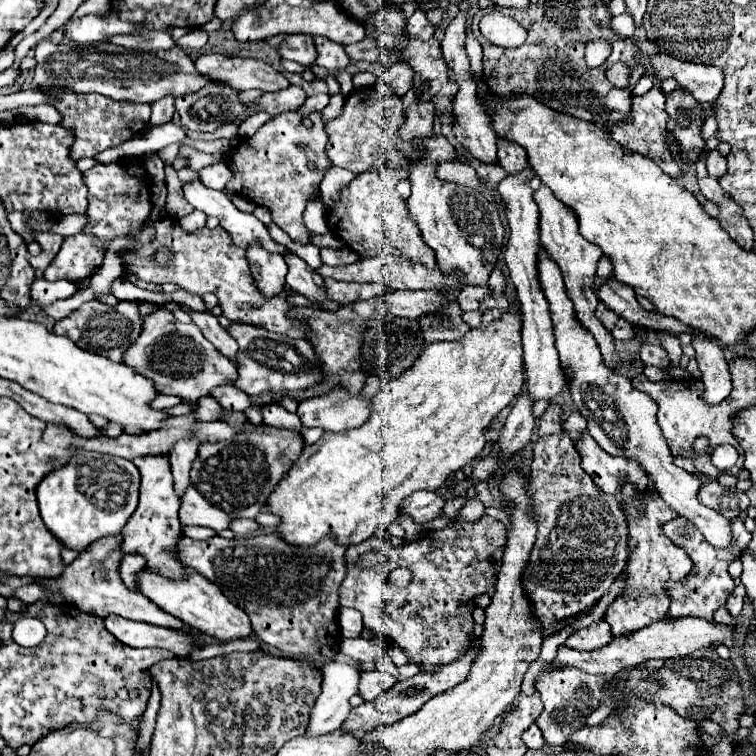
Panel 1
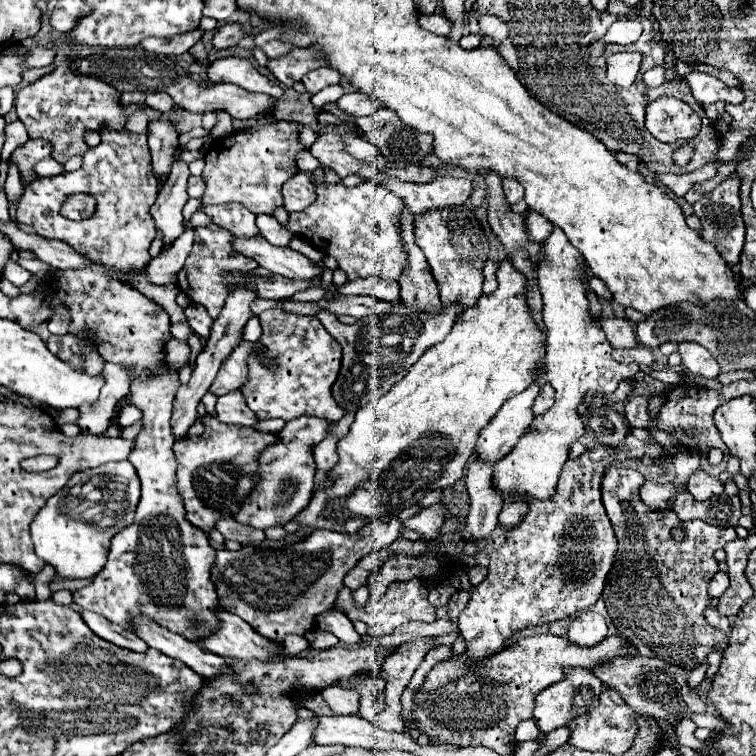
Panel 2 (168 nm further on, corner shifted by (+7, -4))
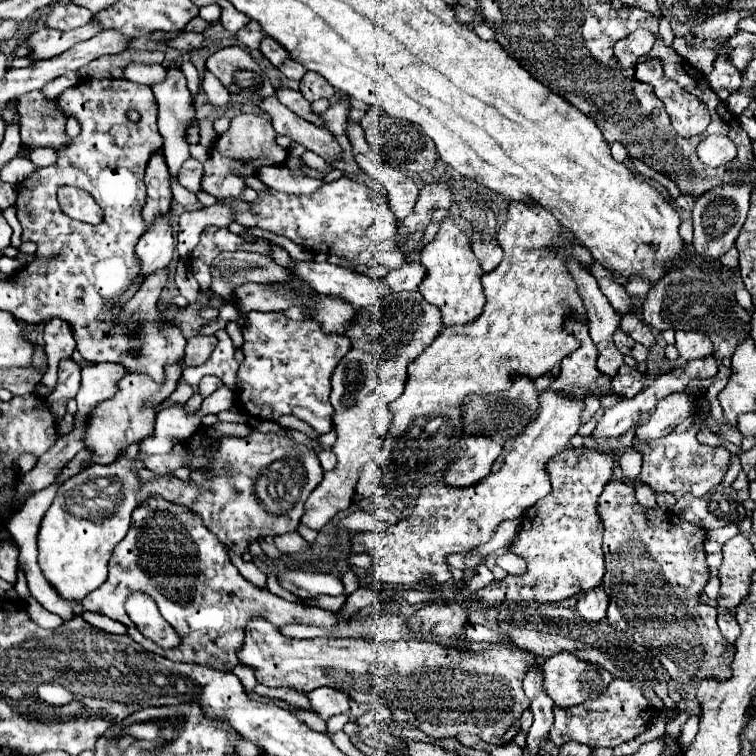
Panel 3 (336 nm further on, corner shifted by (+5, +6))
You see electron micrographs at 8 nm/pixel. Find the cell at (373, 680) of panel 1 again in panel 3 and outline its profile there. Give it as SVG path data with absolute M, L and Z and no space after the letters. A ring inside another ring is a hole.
M330 686L312 690L308 694L308 698L310 698L310 708L314 712L318 712L318 716L322 720L328 720L334 714L342 714L342 712L350 710L350 698L346 698L346 694L342 694L340 690L334 690Z

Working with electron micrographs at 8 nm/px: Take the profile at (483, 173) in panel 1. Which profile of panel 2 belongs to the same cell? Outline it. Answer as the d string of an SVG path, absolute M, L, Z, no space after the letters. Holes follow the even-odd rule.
M440 174L428 184L412 184L390 178L386 188L400 196L408 204L412 214L424 214L428 210L440 210L464 204L472 194L472 184L466 178L454 178Z

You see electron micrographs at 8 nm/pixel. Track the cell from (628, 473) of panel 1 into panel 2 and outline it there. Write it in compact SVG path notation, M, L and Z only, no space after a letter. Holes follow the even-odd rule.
M612 466L602 480L602 502L614 526L614 534L618 538L618 552L612 570L608 572L602 600L606 602L606 610L612 616L618 636L622 636L632 648L636 648L638 654L648 658L660 658L674 666L682 666L686 672L692 672L694 668L706 662L706 656L712 650L724 650L730 644L726 634L716 632L716 628L706 624L704 610L710 604L710 596L706 588L712 576L718 572L718 562L714 560L714 552L718 548L724 548L730 540L734 540L736 532L734 528L712 526L702 520L682 522L672 510L652 512L638 496L642 484L644 484L644 476L640 472L620 466ZM674 528L684 530L684 540L678 544L674 544L674 534L672 534Z

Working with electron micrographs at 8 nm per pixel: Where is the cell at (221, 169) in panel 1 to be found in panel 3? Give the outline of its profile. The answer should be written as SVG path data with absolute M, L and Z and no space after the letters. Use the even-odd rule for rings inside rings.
M194 158L186 160L184 168L178 174L178 182L188 188L190 192L198 192L200 190L200 182L202 182L202 164Z

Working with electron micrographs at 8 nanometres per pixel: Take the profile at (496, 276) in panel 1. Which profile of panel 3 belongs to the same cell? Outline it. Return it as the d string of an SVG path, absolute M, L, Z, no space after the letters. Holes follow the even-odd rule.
M474 240L474 254L480 260L480 266L484 268L484 272L494 270L502 260L502 248L498 246L496 240L492 240L488 244L482 240Z

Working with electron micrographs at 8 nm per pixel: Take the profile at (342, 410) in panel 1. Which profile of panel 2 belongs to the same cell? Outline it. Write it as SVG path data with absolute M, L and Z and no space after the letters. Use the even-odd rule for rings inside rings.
M300 416L288 422L278 432L278 442L268 446L258 456L258 476L260 484L252 488L240 510L234 514L234 520L240 524L248 524L260 530L270 526L284 526L286 522L294 520L312 500L316 488L316 464L312 456L312 446L322 442L326 436L330 422L320 418Z

